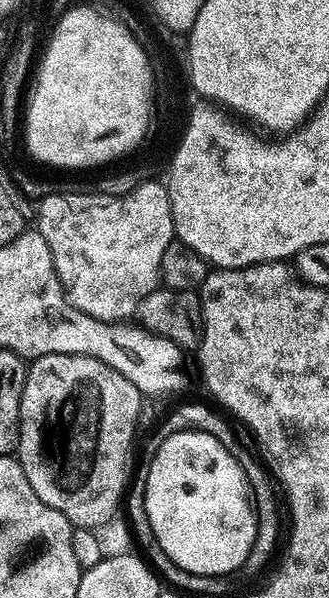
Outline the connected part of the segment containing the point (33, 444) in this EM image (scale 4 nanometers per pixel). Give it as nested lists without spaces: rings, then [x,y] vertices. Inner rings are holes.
[[[45,355],[29,364],[20,401],[18,449],[16,457],[44,505],[52,505],[74,527],[99,527],[119,514],[120,504],[128,490],[128,475],[136,467],[134,430],[142,411],[144,396],[116,369],[87,355]]]

